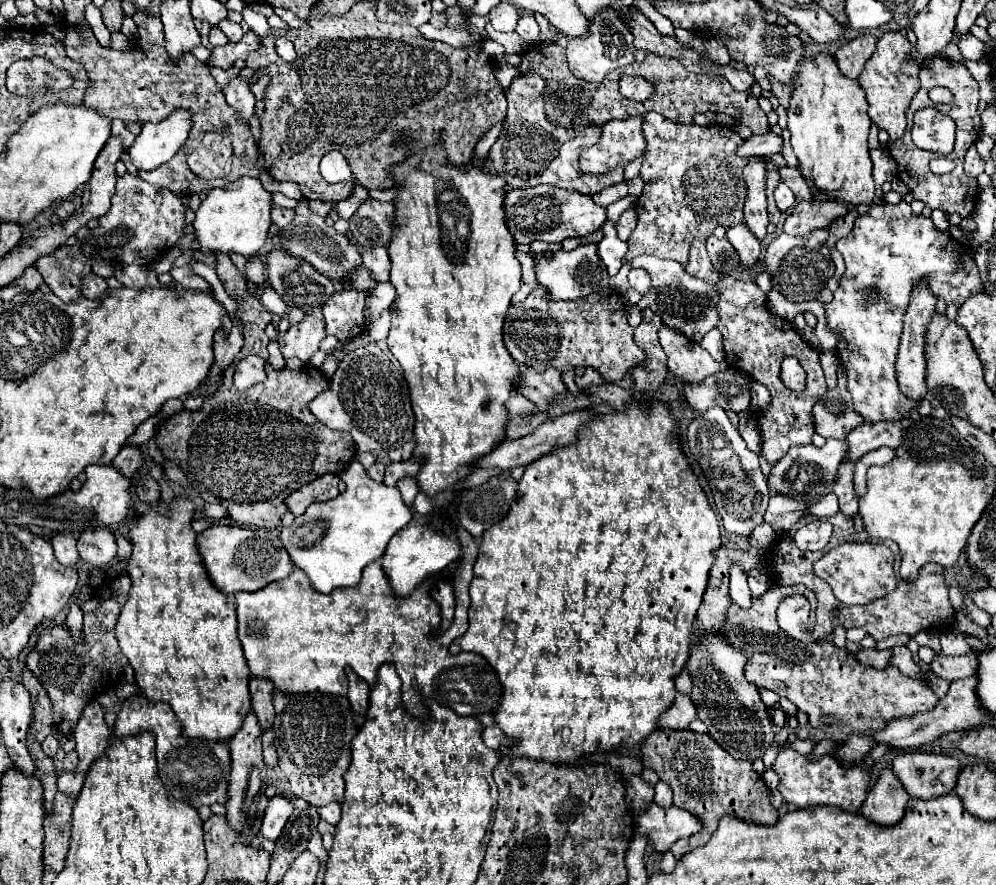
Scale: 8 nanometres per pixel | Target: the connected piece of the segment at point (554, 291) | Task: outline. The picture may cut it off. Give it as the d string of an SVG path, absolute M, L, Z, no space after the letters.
M587 243L579 245L573 251L555 251L549 257L547 255L535 255L535 273L539 283L545 287L549 301L561 301L561 299L585 299L591 293L597 293L609 285L607 269L603 267L603 261L597 255L597 245Z

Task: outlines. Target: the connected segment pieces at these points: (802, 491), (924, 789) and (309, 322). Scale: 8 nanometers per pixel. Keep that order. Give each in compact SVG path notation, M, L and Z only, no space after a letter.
M827 439L827 443L823 447L815 447L813 443L791 447L787 451L787 455L781 457L773 465L773 469L767 477L767 485L769 485L771 493L787 495L787 497L793 497L803 503L811 503L811 501L815 503L821 497L825 497L827 493L831 493L831 485L835 481L837 467L845 459L845 453L847 453L847 443L843 439Z
M905 753L895 757L893 773L913 799L931 799L955 787L959 761L947 755Z
M307 315L301 323L291 325L291 329L279 337L279 347L285 359L299 357L301 361L309 361L311 355L319 349L319 343L325 337L325 323L323 319L315 319Z

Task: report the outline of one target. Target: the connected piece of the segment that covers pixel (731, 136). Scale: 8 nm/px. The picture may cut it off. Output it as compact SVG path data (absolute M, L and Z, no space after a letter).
M645 113L643 115L643 135L647 141L645 153L643 153L643 165L641 165L641 179L643 179L643 193L637 197L637 227L631 233L627 245L627 261L633 261L637 255L655 255L659 259L673 259L681 265L689 259L689 247L695 237L707 239L707 235L713 233L717 225L731 227L735 223L743 221L743 203L747 195L747 187L741 177L743 159L735 155L735 145L743 143L743 139L731 131L729 127L721 125L707 125L701 127L697 123L693 125L679 125L669 121L667 117L659 113Z

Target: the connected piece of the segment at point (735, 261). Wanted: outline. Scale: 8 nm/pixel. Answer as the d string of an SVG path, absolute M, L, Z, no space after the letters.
M711 235L707 239L707 253L709 253L711 263L715 263L715 269L719 271L719 275L723 275L721 281L735 273L743 273L745 269L737 251L727 239L717 239L715 235Z

